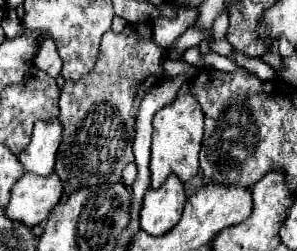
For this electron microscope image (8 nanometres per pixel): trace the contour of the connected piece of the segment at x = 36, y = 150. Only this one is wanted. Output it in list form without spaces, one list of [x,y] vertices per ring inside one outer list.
[[[56,119],[50,123],[36,123],[30,145],[18,155],[24,171],[48,177],[54,169],[60,141],[62,141],[62,125]]]

